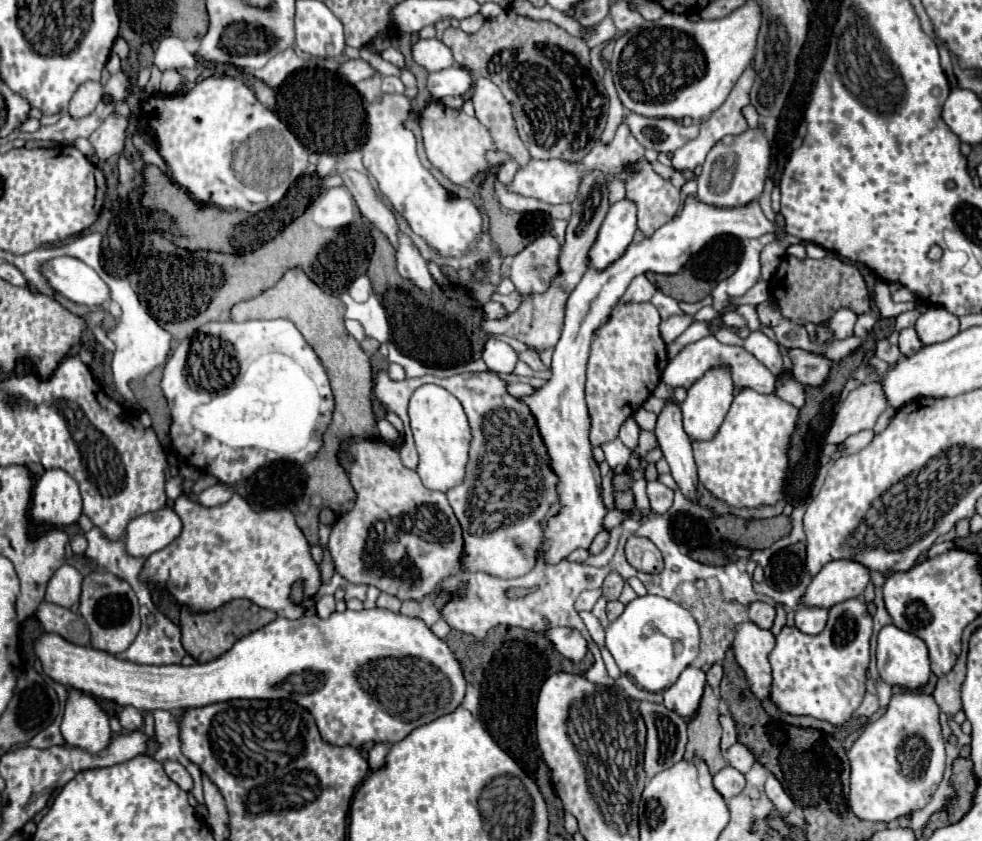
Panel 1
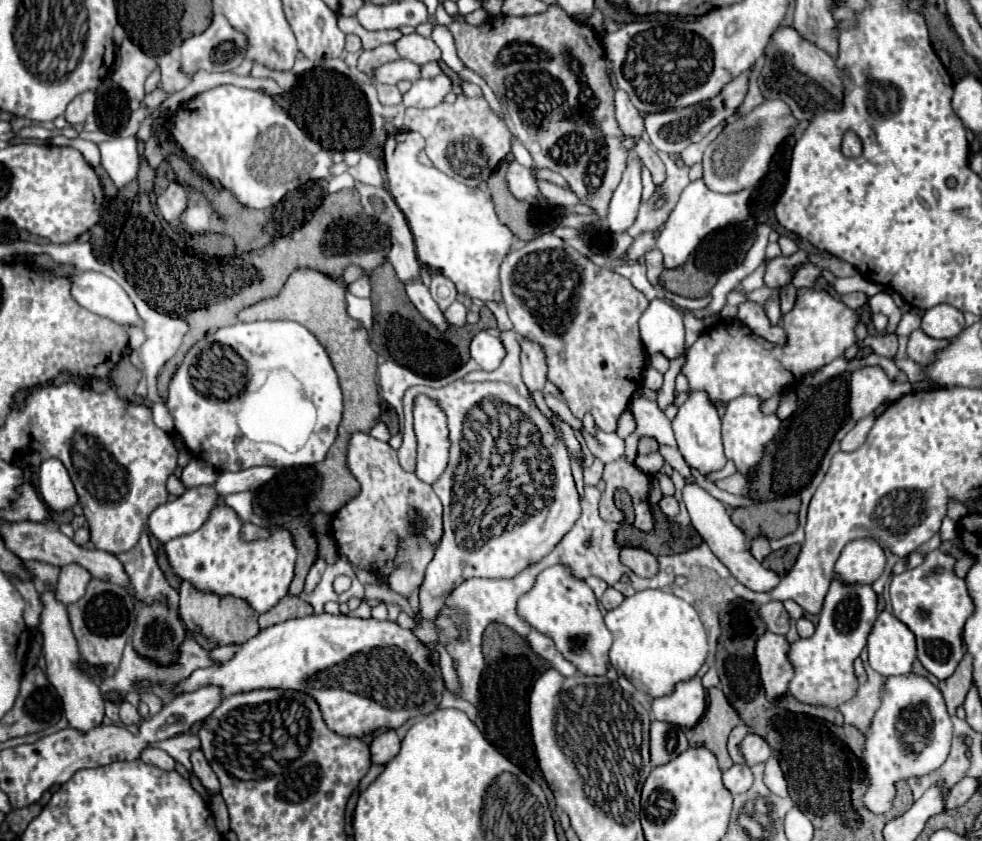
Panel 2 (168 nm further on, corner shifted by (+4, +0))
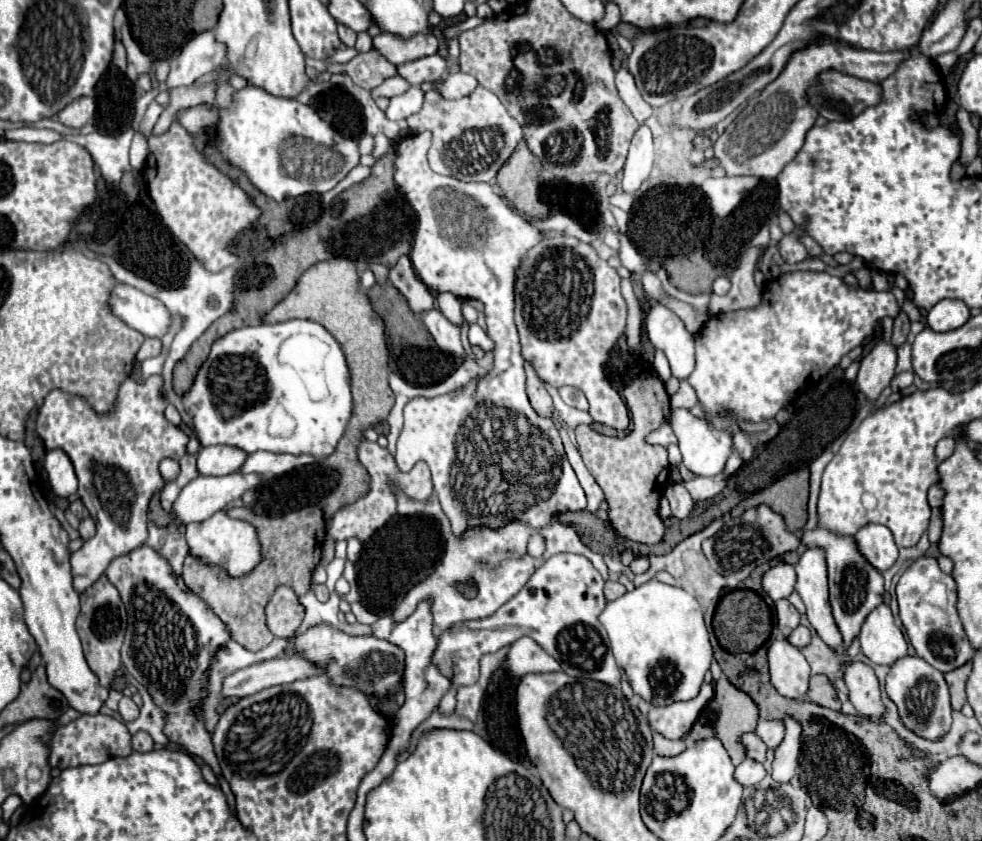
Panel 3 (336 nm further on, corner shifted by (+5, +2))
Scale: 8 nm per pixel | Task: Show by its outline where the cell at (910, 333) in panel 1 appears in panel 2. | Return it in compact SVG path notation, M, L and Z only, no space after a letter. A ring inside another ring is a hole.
M914 330L908 338L908 348L906 348L906 354L908 358L912 358L916 364L920 366L926 366L934 360L934 354L936 350L944 348L948 342L944 340L934 340L930 336L926 336L922 330Z

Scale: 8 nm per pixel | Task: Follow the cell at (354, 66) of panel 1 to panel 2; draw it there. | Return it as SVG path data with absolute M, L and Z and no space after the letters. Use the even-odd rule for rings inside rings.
M408 60L388 62L388 64L382 64L382 66L374 68L372 78L374 78L374 82L382 82L382 84L396 84L400 80L414 82L414 80L420 78L420 66L416 66Z

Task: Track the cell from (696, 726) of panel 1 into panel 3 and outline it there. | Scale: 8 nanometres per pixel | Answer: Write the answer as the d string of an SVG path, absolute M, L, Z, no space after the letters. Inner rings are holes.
M721 676L715 684L715 698L699 714L697 722L693 724L693 728L689 732L689 738L699 740L699 738L715 736L727 748L727 752L731 754L731 760L735 764L741 764L745 760L745 744L741 742L741 736L745 732L755 732L757 722L759 722L759 706L753 702L753 698L749 694L745 694L743 690L735 688L725 676Z

